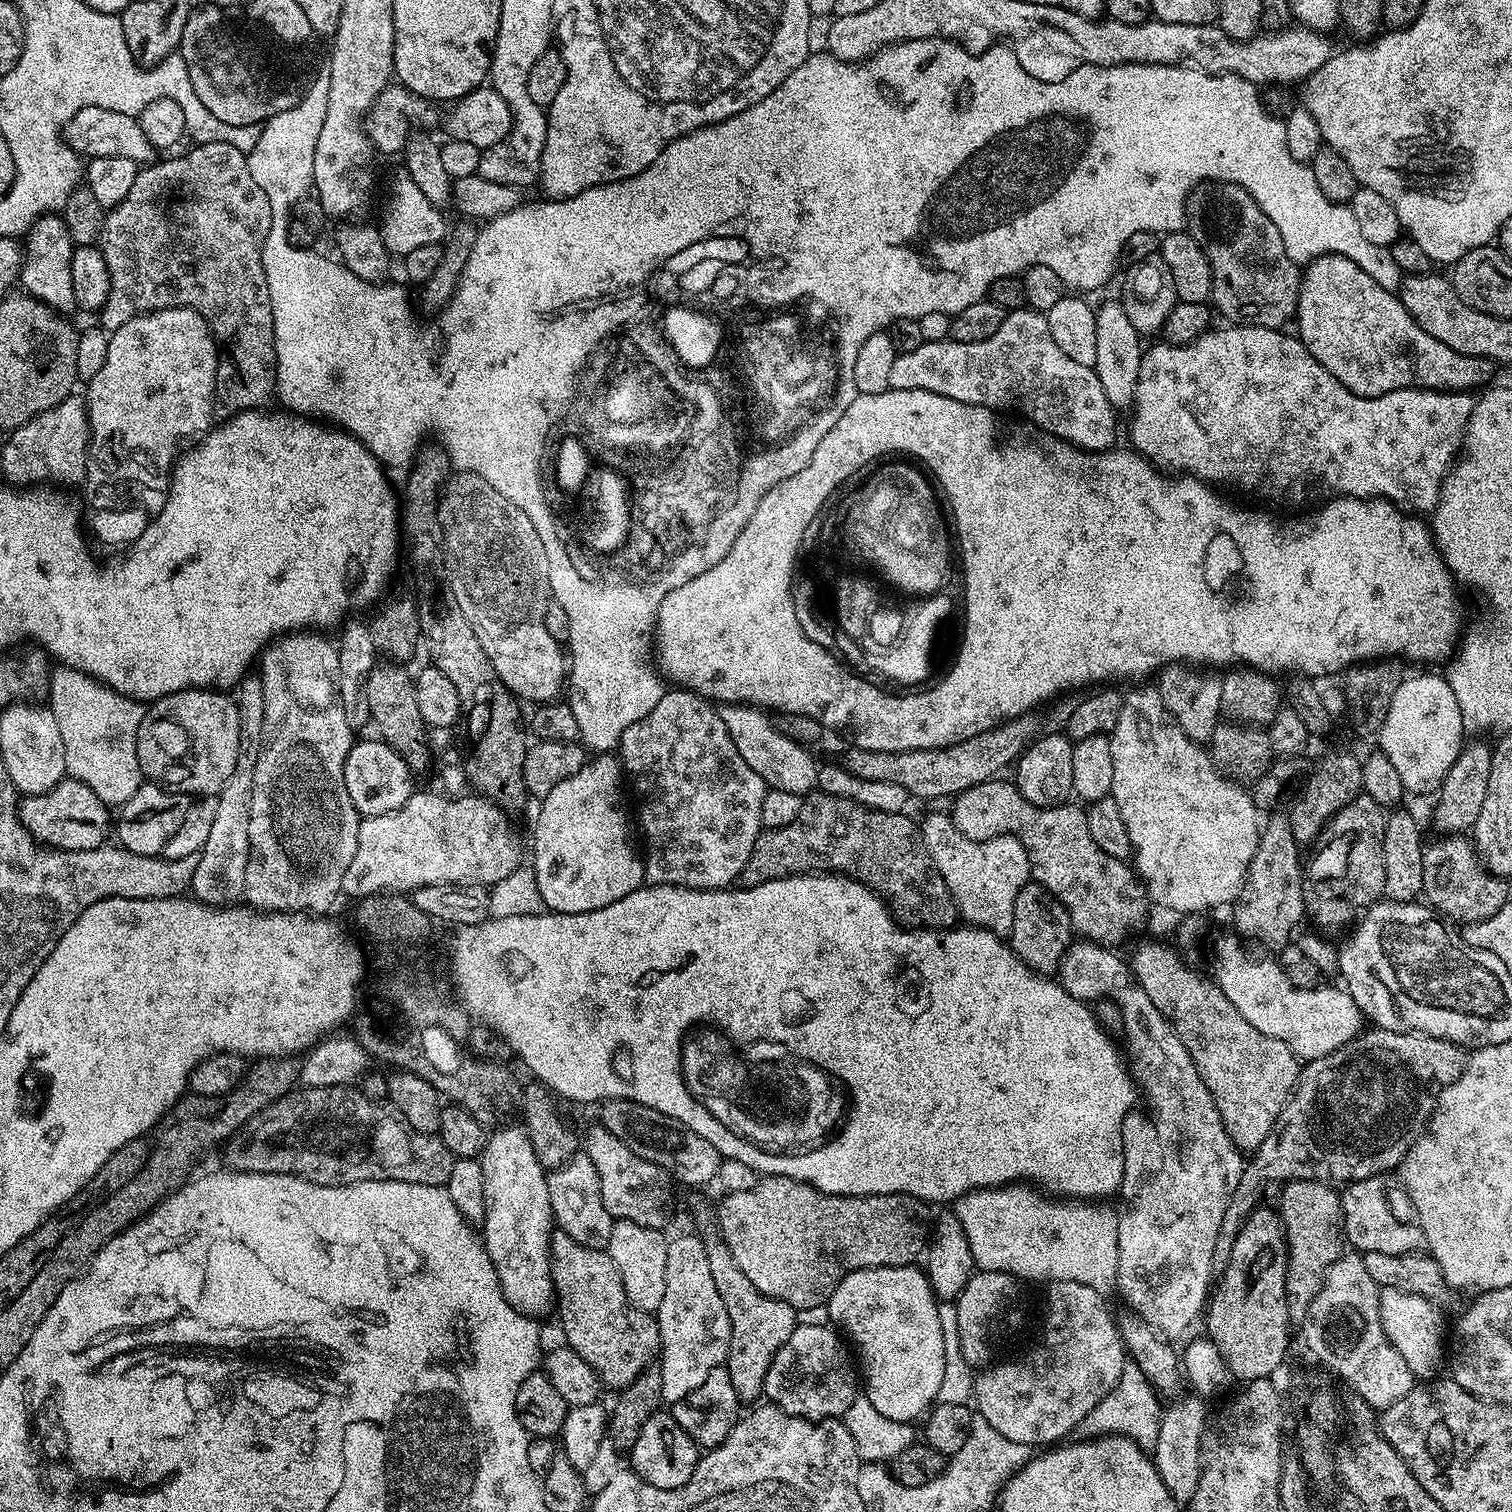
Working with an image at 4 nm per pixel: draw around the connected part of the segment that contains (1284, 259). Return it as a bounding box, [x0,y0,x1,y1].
[1186,184,1302,328]

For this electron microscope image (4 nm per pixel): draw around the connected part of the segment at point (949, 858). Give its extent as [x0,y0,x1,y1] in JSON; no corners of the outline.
[918,811,1030,938]

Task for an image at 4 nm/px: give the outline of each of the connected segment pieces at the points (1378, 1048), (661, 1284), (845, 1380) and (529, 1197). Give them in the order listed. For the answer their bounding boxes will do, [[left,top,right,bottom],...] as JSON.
[[1250,1027,1466,1186],[606,1220,667,1313],[764,1323,858,1421],[478,1126,554,1318]]

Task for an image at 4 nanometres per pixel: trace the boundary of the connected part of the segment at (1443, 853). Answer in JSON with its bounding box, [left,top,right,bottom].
[1422,834,1509,926]

